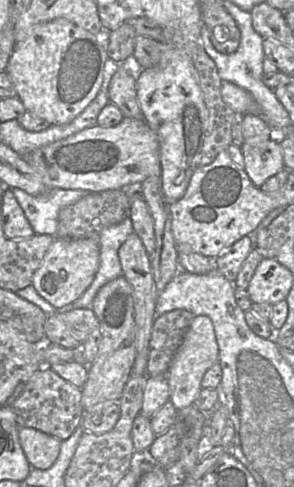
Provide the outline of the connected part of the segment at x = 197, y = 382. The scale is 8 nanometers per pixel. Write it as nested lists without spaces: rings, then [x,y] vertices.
[[[198,315],[190,324],[168,370],[170,401],[177,410],[194,404],[202,389],[201,382],[205,372],[218,362],[218,358],[219,347],[212,320],[206,315]]]

